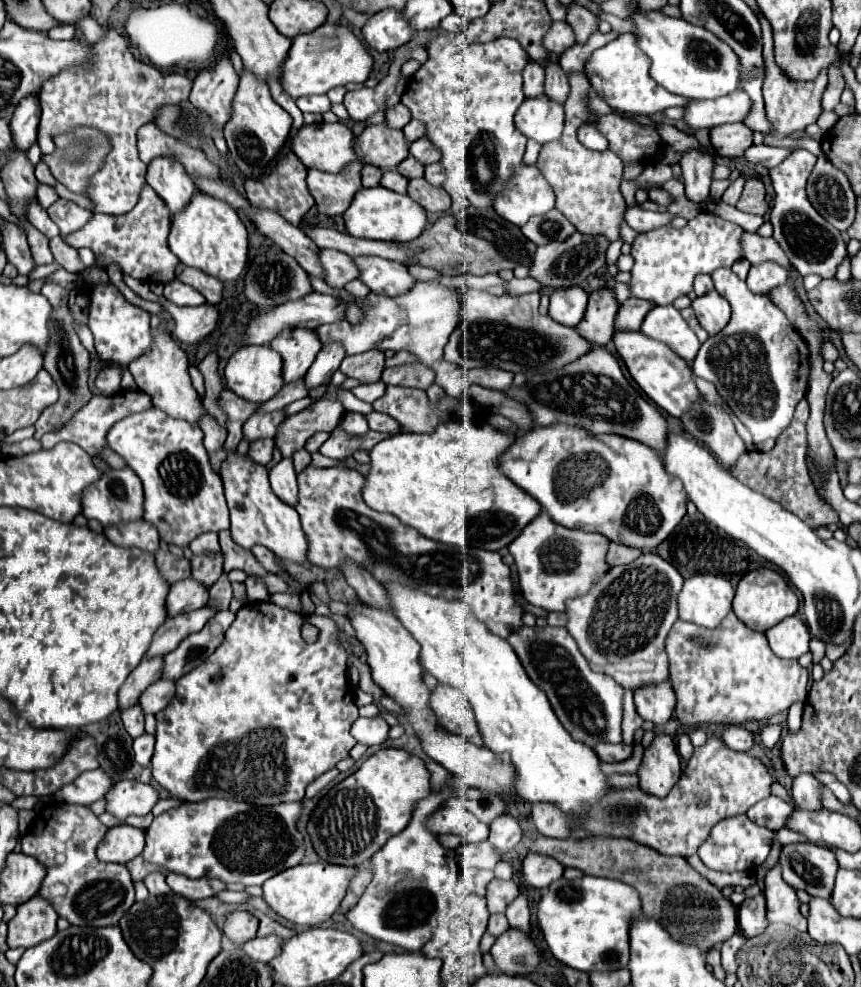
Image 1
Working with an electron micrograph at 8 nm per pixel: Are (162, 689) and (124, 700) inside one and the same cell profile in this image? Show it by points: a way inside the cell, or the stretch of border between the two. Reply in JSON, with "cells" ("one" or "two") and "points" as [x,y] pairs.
{"cells":"two","points":[[138,701],[141,694],[153,682],[162,677]]}

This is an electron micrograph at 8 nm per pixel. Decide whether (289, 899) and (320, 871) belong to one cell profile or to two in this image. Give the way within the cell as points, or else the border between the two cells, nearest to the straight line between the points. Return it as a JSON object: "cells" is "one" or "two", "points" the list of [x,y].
{"cells":"one","points":[[310,894]]}

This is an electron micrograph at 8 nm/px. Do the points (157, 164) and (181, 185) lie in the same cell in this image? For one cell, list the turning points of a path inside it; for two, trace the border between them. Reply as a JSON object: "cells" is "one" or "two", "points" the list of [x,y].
{"cells":"one","points":[[165,164]]}

